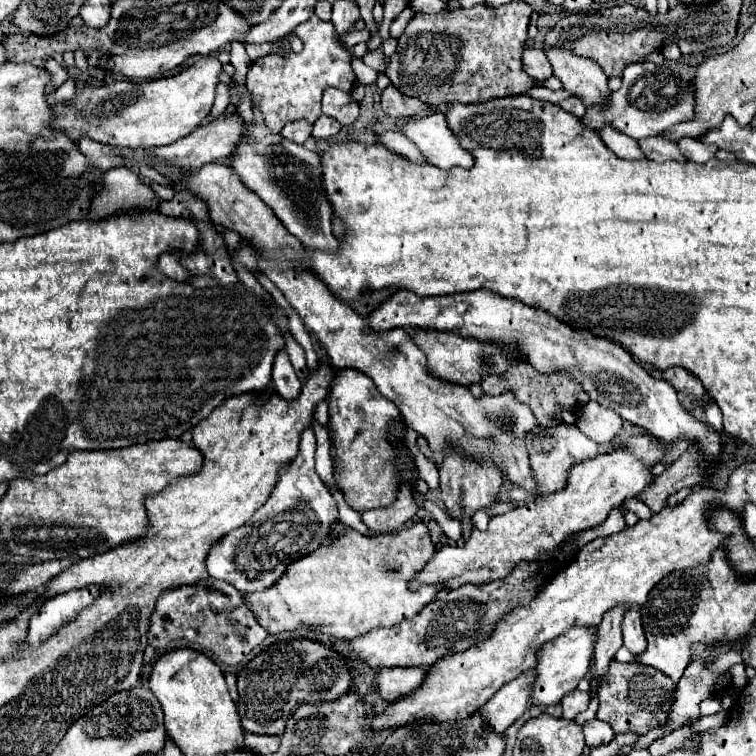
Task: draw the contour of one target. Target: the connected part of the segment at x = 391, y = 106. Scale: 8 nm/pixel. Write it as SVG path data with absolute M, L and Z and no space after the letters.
M387 85L381 91L381 109L391 117L423 117L431 113L427 105L421 105L415 97L407 97L399 93L393 85Z

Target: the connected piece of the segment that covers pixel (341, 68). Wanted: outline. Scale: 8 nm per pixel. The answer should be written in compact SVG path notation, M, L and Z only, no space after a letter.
M311 17L297 25L293 31L299 39L303 39L305 49L301 53L293 51L273 51L251 63L247 73L247 89L257 103L259 113L263 115L265 127L271 133L279 133L281 127L289 121L305 119L315 123L321 115L321 95L327 87L339 87L345 93L351 91L355 83L355 73L351 69L349 49L341 43L331 21L321 21L319 17Z

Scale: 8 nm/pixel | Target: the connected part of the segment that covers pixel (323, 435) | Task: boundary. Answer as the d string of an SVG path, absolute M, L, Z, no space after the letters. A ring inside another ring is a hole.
M313 427L315 431L315 437L317 437L317 451L315 451L315 469L317 469L317 475L329 485L329 487L335 487L333 485L333 475L331 475L331 467L333 467L333 461L331 461L331 441L329 441L329 433L327 433L327 427Z

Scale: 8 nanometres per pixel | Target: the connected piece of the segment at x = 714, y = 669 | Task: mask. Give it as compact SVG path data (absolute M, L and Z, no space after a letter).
M729 651L725 655L719 657L719 661L715 665L701 665L701 661L695 661L687 665L681 681L677 683L677 691L675 691L675 703L669 711L669 721L667 725L659 727L657 731L653 729L651 733L645 735L645 739L657 739L667 735L669 731L681 727L679 719L697 719L699 715L699 703L707 697L711 697L709 689L717 677L717 673L723 673L725 669L731 669L733 665L744 664L741 653L737 651Z

